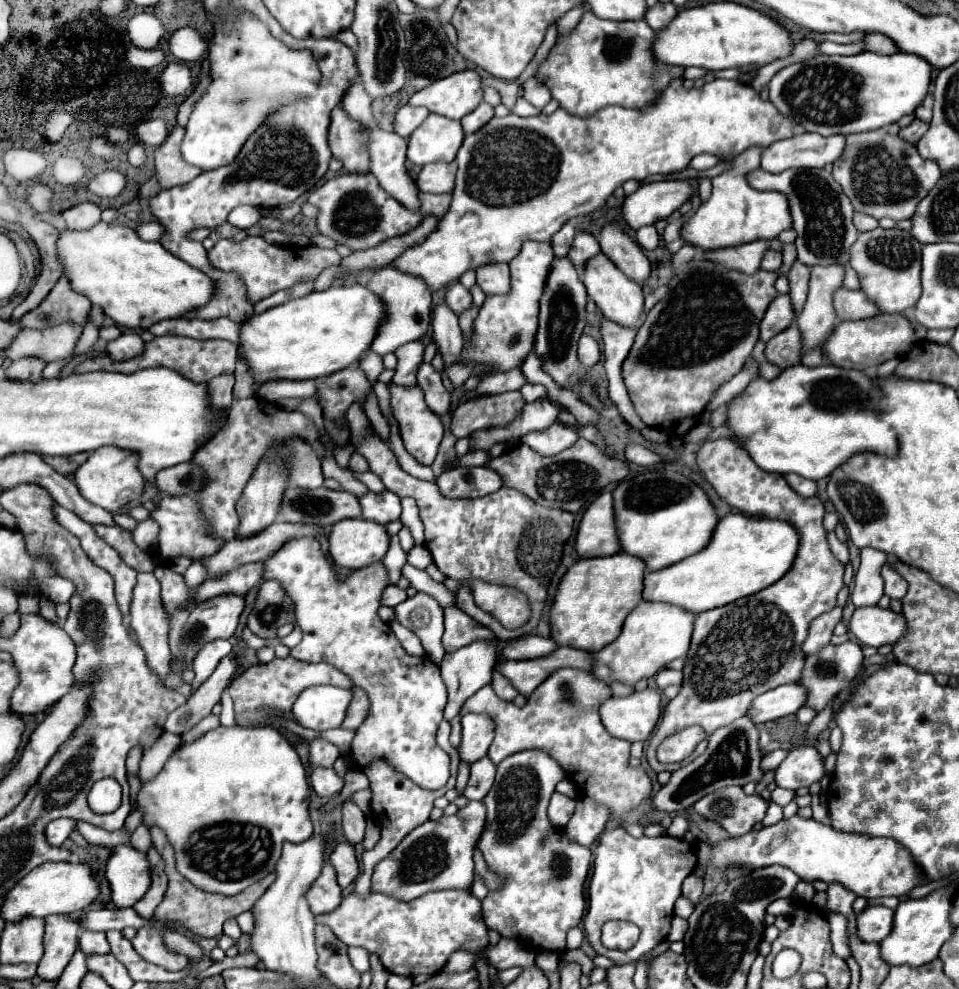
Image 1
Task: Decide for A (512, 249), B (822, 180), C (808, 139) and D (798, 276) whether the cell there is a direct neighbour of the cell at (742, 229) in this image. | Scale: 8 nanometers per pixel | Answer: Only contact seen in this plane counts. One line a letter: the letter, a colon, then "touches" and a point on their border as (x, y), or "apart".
A: touches (745, 150)
B: touches (770, 190)
C: touches (759, 157)
D: apart

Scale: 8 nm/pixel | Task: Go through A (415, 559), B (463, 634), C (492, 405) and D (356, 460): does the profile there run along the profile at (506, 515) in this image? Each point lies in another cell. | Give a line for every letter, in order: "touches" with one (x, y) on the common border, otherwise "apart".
A: touches (430, 552)
B: touches (476, 620)
C: apart
D: touches (364, 458)

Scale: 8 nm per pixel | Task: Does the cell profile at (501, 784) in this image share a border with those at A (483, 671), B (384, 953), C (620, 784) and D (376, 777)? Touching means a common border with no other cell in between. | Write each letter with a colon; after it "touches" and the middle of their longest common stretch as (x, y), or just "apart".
A: apart
B: touches (482, 916)
C: touches (540, 750)
D: apart

